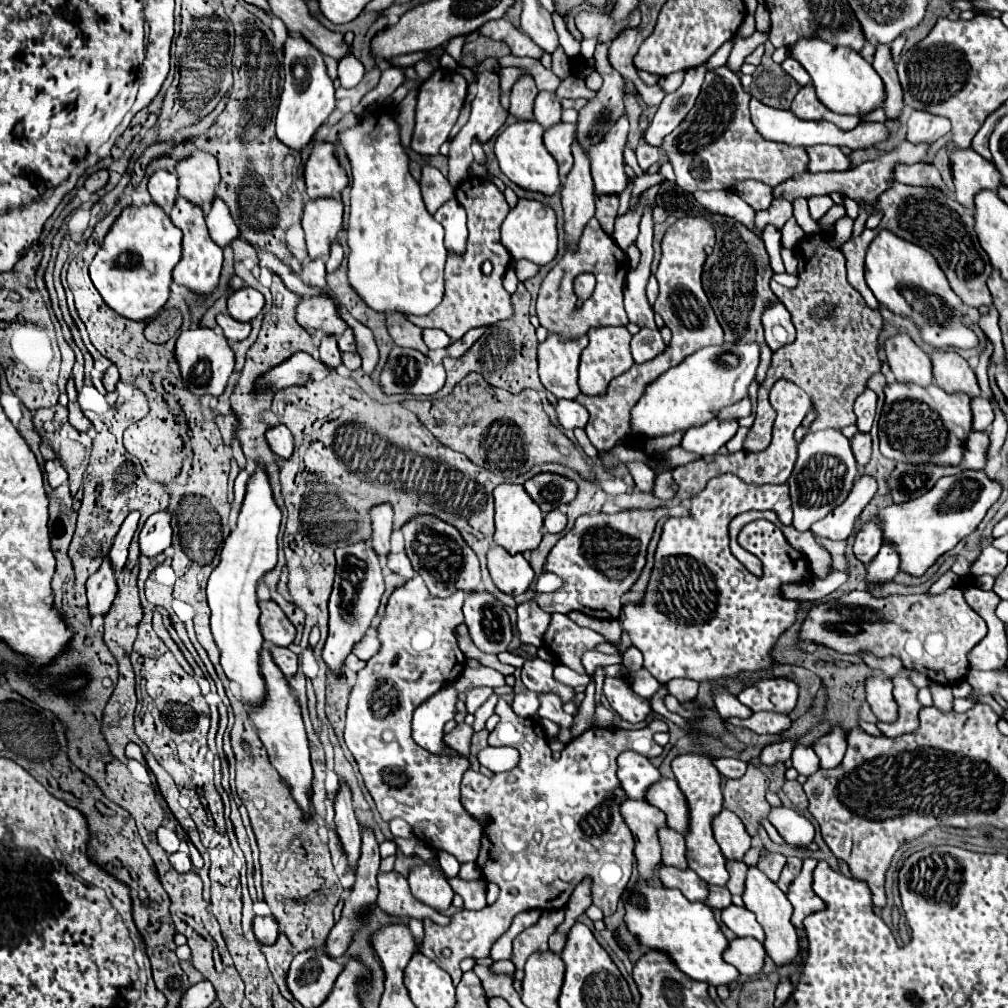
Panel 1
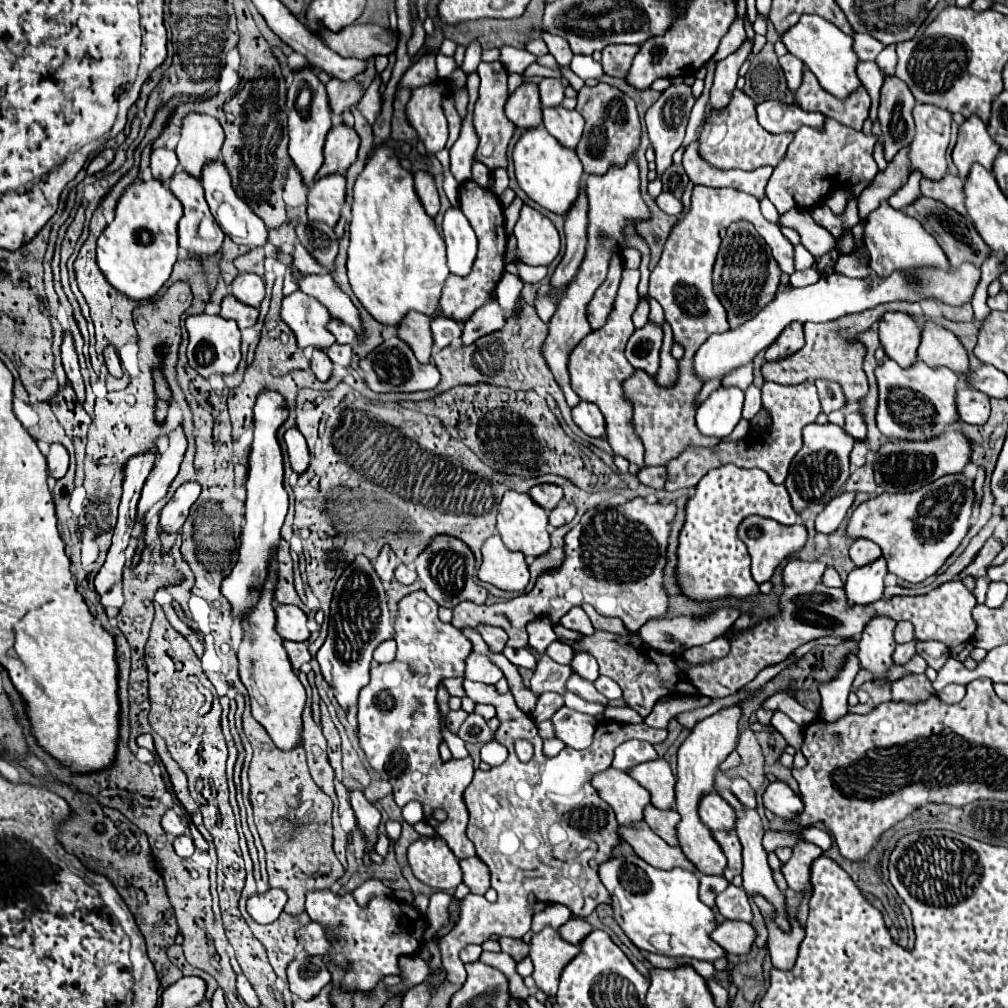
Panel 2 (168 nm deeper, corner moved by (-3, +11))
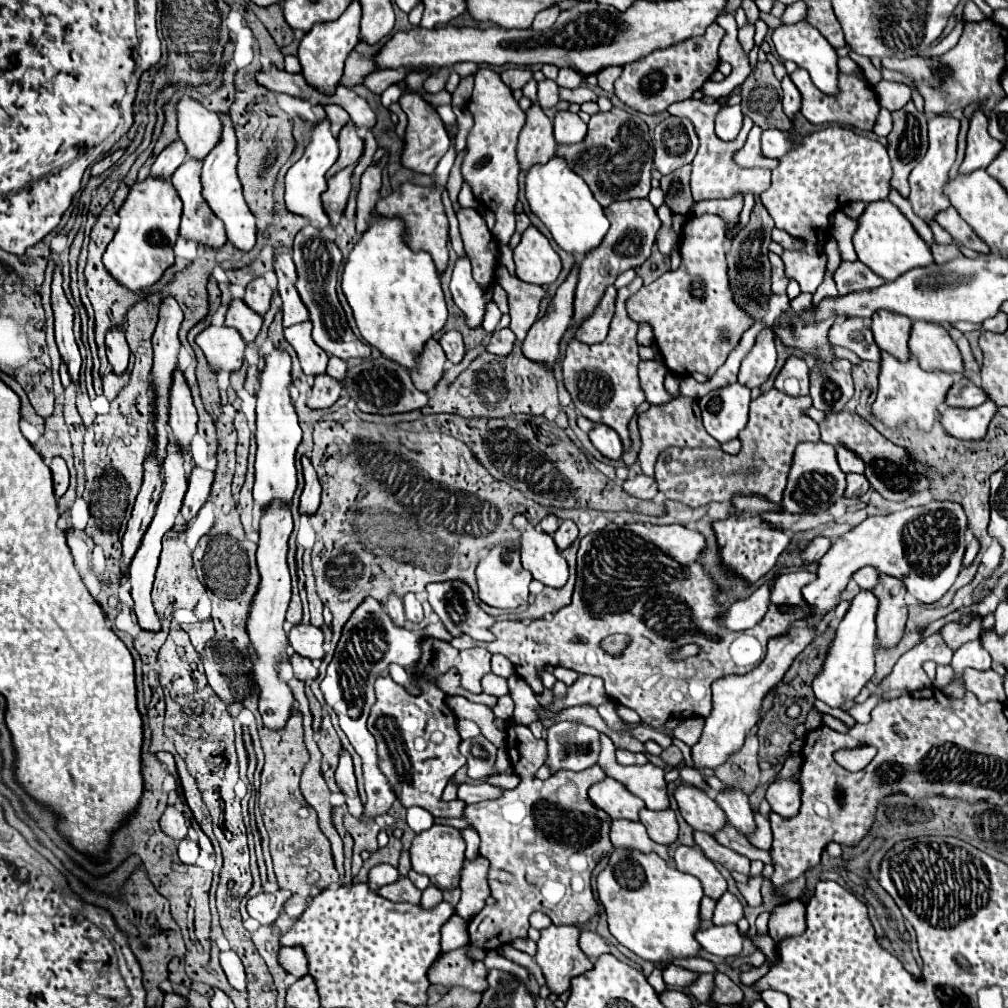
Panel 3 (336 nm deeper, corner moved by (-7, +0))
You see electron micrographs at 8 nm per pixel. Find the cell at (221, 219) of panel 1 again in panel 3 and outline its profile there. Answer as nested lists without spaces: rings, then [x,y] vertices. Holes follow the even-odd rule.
[[[224,117],[222,125],[224,125],[222,141],[212,149],[210,157],[206,157],[204,165],[202,165],[202,197],[210,205],[214,215],[224,223],[228,241],[236,249],[248,253],[256,245],[256,233],[258,233],[256,217],[248,209],[248,205],[246,205],[246,201],[242,197],[242,185],[240,185],[238,175],[236,175],[236,161],[238,161],[238,157],[236,157],[236,137],[234,137],[232,123],[230,123],[228,117]]]

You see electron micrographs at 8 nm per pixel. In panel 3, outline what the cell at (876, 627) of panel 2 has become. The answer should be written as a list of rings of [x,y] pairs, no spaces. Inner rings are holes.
[[[880,573],[880,583],[874,587],[874,593],[878,597],[878,613],[876,613],[876,647],[878,649],[890,649],[898,645],[898,641],[904,635],[904,625],[906,625],[906,603],[904,595],[906,589],[902,581],[882,575]]]

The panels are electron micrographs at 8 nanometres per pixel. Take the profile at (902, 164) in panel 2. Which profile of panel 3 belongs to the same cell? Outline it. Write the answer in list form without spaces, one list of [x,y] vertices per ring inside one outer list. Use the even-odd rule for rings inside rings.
[[[838,209],[830,219],[830,235],[838,241],[842,259],[854,261],[856,253],[852,245],[852,235],[854,235],[854,229],[858,227],[858,219],[850,219],[850,215],[846,215],[842,209]]]

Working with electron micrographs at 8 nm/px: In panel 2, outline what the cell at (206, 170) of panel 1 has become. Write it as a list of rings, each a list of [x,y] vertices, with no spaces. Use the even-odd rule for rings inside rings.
[[[190,112],[182,120],[182,138],[176,146],[180,166],[198,178],[202,166],[210,158],[220,158],[224,130],[214,116]]]

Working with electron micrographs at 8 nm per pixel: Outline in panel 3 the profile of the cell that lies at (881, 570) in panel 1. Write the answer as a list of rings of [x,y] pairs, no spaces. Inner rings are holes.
[[[860,591],[852,603],[844,619],[836,629],[836,639],[830,645],[828,657],[824,661],[822,671],[812,681],[812,689],[816,699],[830,707],[842,707],[846,703],[846,695],[858,695],[860,689],[874,675],[874,645],[876,645],[876,611],[878,597],[872,591]]]

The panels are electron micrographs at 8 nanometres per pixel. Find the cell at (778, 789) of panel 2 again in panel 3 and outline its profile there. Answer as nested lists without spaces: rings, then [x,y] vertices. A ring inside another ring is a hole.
[[[776,779],[766,791],[772,811],[784,819],[796,817],[800,811],[800,785],[796,779]]]

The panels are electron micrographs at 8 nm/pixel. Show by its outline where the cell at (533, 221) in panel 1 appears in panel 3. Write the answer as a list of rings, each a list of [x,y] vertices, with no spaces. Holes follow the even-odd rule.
[[[534,225],[522,233],[520,245],[514,249],[514,263],[518,279],[536,285],[554,283],[562,269],[558,253]]]

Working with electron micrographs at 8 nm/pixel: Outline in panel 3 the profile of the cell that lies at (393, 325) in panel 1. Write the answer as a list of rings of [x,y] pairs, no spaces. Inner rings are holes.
[[[430,339],[426,343],[426,349],[422,349],[422,357],[418,357],[418,369],[412,373],[412,383],[420,391],[430,391],[442,373],[446,371],[446,355],[436,339]]]

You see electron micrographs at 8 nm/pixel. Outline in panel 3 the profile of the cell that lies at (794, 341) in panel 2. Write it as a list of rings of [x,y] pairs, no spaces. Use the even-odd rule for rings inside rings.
[[[796,355],[788,357],[784,367],[782,367],[782,371],[778,373],[778,377],[774,381],[774,387],[784,391],[784,381],[788,377],[794,377],[794,379],[800,381],[800,393],[798,395],[806,395],[808,393],[808,365],[806,365],[804,357],[796,357]]]

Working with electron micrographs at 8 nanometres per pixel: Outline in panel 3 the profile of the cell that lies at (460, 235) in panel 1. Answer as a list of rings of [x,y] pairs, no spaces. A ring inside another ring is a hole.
[[[468,255],[458,257],[450,281],[450,293],[454,297],[454,303],[464,311],[466,323],[470,327],[476,327],[482,323],[484,307],[492,299],[494,286],[487,288],[478,287],[478,283],[472,279],[472,263]]]

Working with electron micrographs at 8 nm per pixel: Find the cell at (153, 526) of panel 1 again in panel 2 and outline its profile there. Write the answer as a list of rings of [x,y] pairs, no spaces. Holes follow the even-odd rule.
[[[186,482],[182,484],[174,496],[170,498],[170,502],[164,506],[162,516],[160,516],[160,528],[168,534],[178,532],[180,526],[184,524],[184,520],[188,518],[188,512],[192,508],[192,504],[198,500],[200,496],[200,484],[198,482]]]

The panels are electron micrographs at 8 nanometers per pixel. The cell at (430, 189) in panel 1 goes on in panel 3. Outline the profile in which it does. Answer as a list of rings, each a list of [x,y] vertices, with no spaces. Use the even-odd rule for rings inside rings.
[[[450,147],[448,153],[445,153],[434,170],[436,176],[433,176],[434,187],[432,189],[406,182],[398,188],[398,191],[394,191],[392,195],[388,195],[386,199],[382,199],[382,201],[376,203],[378,213],[388,215],[388,217],[398,215],[398,217],[402,217],[406,221],[408,245],[412,249],[426,249],[432,255],[432,259],[434,259],[434,263],[436,263],[436,267],[438,267],[440,273],[446,269],[446,263],[448,263],[448,249],[446,249],[446,241],[448,241],[448,219],[444,215],[444,205],[440,201],[440,193],[446,188],[455,158],[454,149]]]

